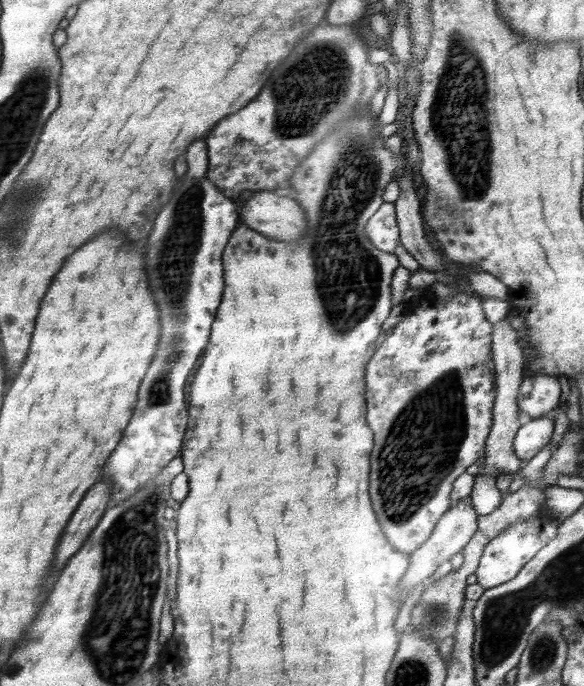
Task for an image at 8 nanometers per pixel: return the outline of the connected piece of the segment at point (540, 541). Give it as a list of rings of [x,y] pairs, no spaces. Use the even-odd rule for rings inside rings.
[[[539,514],[524,518],[512,526],[508,526],[504,532],[498,533],[484,547],[478,568],[475,570],[477,582],[485,589],[498,586],[512,580],[518,571],[532,559],[550,540],[556,537],[558,528],[552,524],[548,514]]]

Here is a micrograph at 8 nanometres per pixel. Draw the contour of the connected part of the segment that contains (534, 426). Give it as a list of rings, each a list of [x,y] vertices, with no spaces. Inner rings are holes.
[[[551,415],[532,419],[520,425],[513,442],[515,455],[524,462],[530,460],[551,441],[555,422]]]

